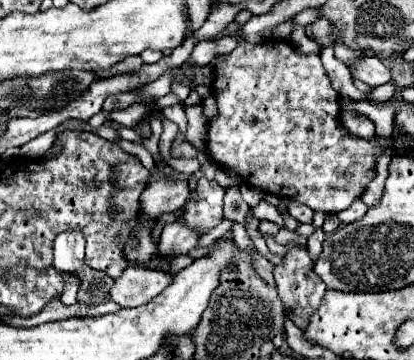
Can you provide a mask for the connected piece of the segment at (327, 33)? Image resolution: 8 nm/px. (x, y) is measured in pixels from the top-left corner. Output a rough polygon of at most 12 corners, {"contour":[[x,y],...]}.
{"contour":[[311,23],[311,33],[323,47],[333,45],[331,23]]}

